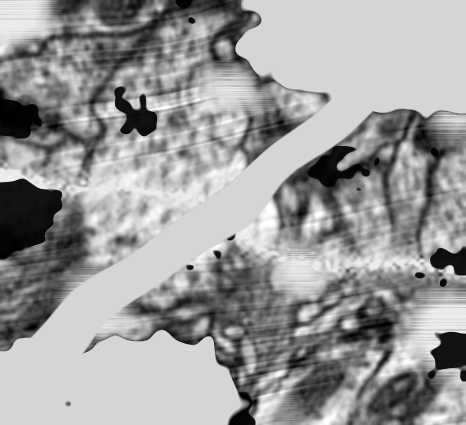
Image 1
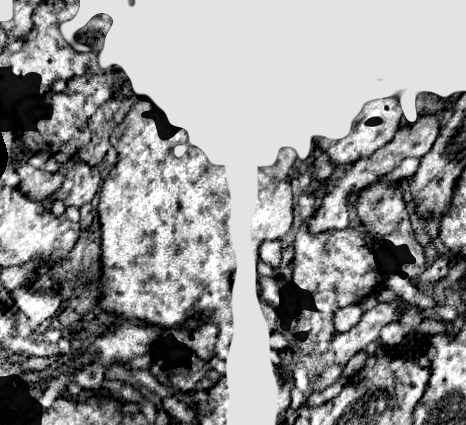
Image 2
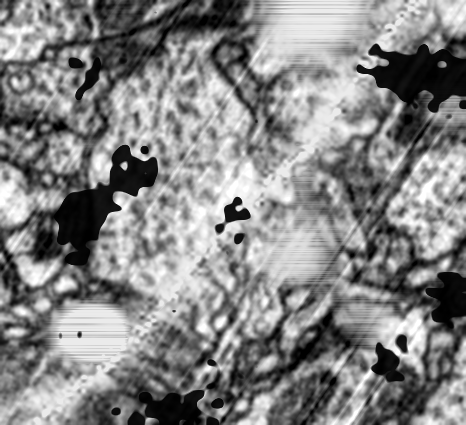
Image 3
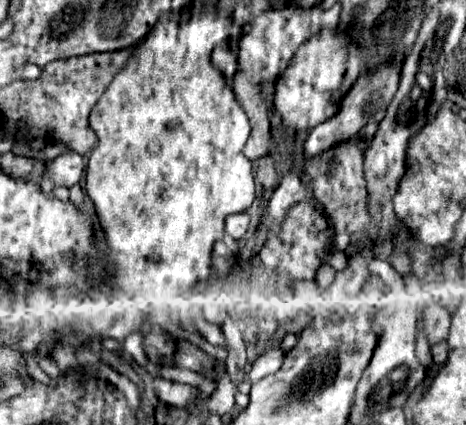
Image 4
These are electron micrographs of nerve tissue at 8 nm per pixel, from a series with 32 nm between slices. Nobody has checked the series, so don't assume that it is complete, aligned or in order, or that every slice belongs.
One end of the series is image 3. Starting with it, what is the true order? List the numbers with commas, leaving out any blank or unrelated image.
3, 2, 1, 4

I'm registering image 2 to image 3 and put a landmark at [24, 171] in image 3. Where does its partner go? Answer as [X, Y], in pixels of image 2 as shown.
[36, 204]

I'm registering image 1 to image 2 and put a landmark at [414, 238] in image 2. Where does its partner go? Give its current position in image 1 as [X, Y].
[394, 242]

